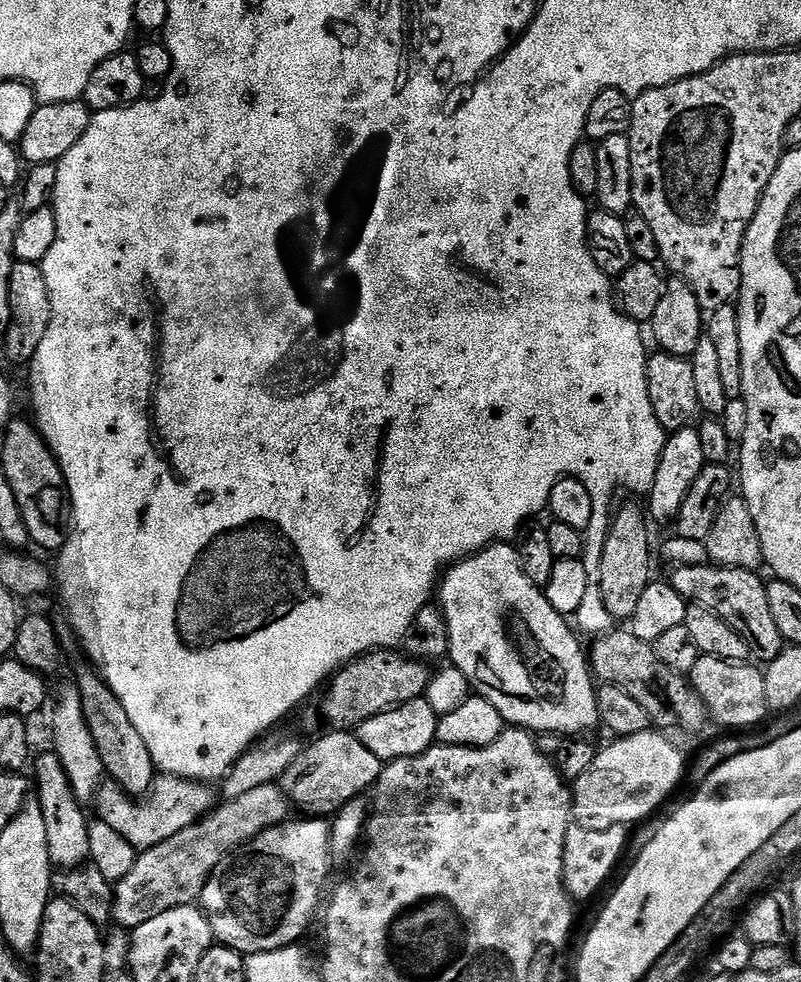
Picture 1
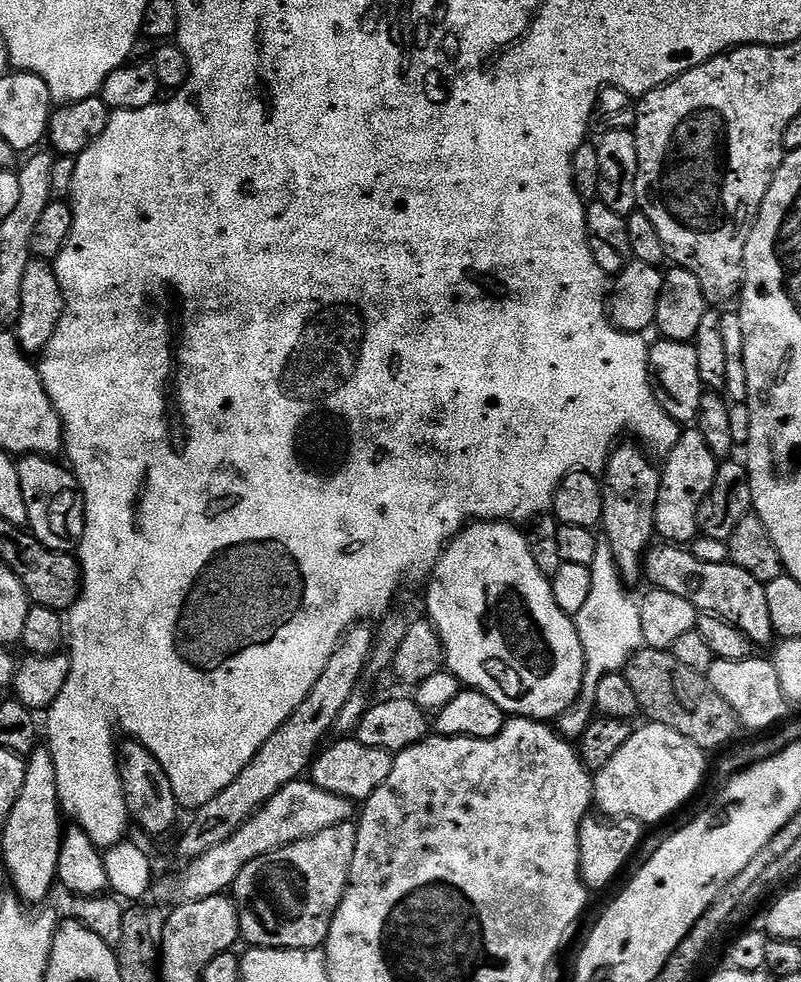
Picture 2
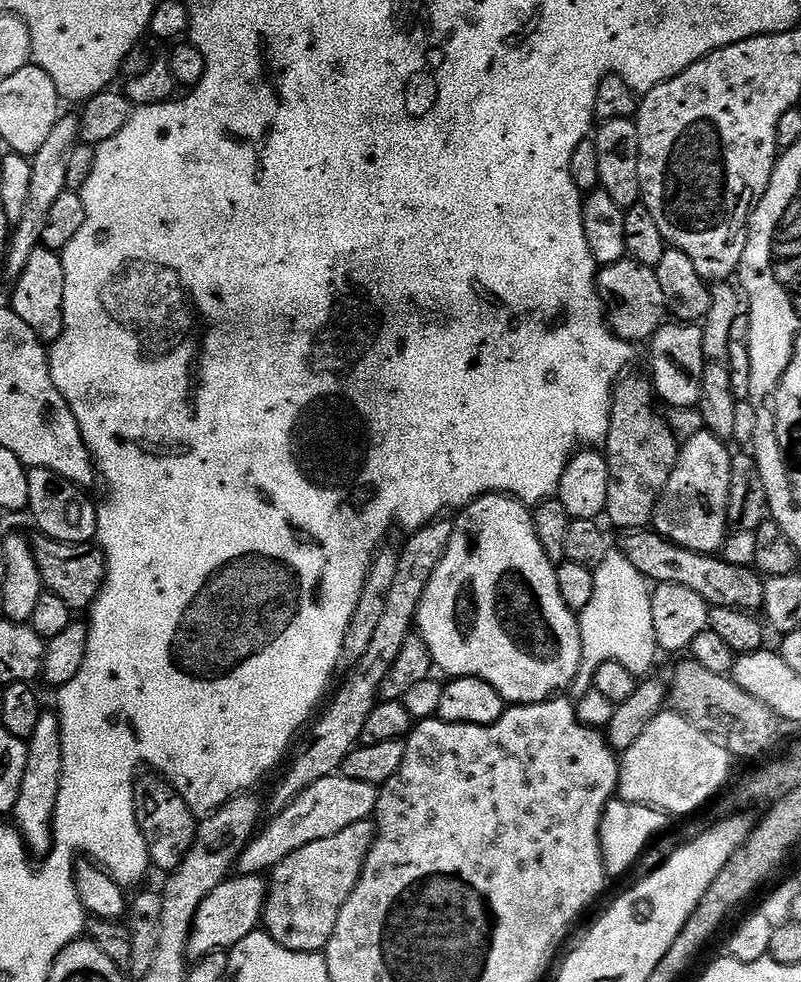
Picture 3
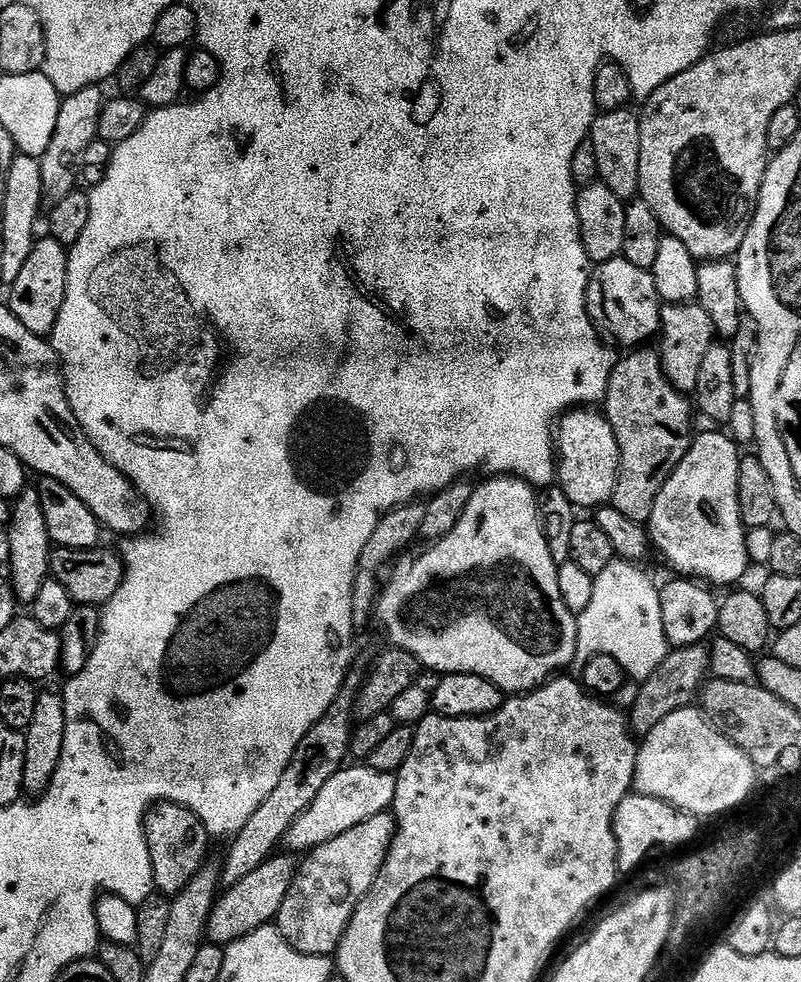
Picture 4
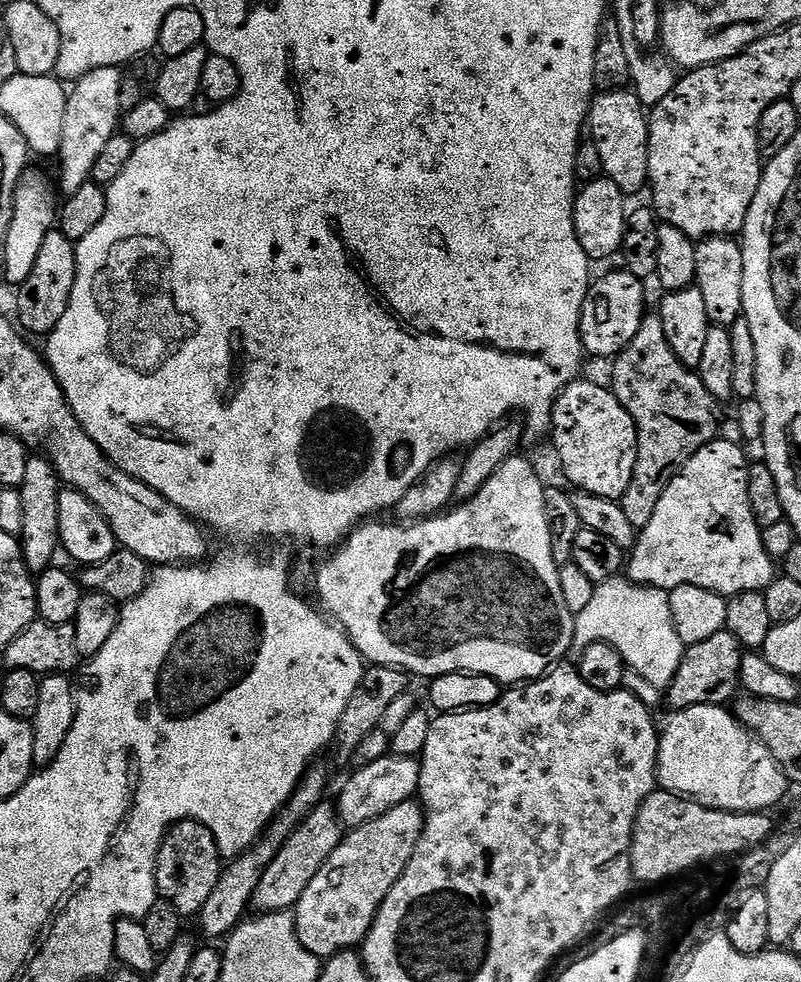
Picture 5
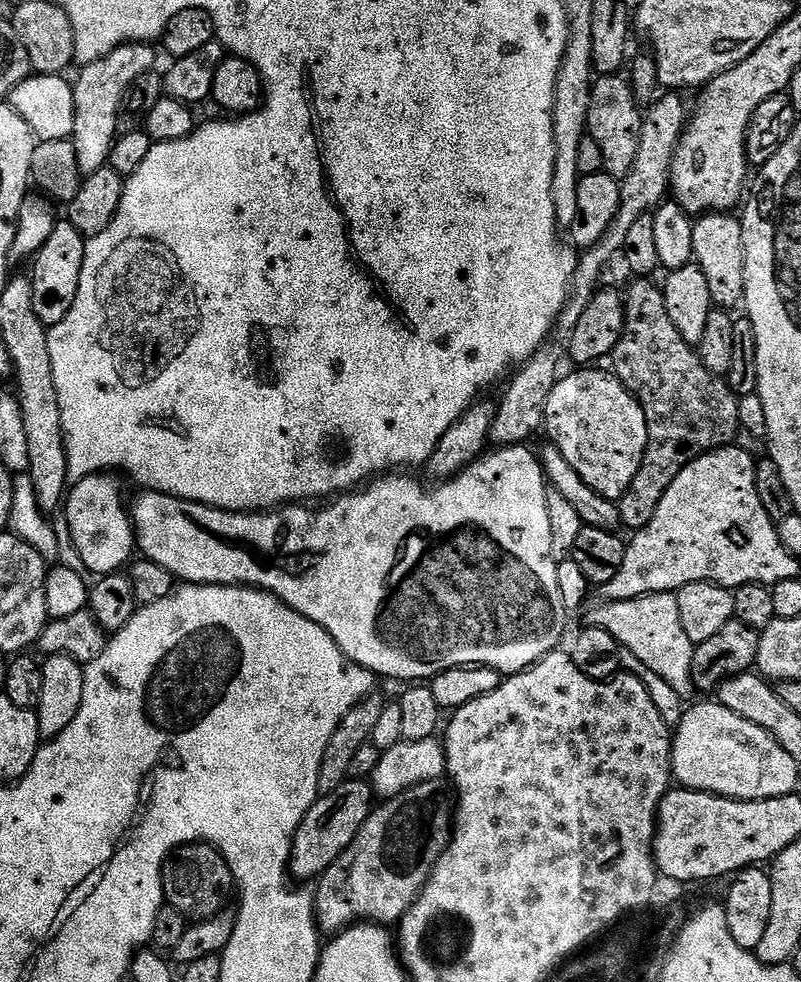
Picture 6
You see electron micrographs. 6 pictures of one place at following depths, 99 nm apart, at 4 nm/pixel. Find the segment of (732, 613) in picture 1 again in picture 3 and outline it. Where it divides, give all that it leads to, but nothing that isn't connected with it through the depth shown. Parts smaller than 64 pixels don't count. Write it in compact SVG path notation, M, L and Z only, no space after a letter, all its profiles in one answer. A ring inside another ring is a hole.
M632 530L625 536L628 537L622 545L623 554L630 558L634 570L638 570L645 580L656 584L686 586L686 590L702 594L704 601L714 608L733 608L753 614L763 609L764 580L751 567L734 566L716 554L688 552L664 536L659 536L655 530Z

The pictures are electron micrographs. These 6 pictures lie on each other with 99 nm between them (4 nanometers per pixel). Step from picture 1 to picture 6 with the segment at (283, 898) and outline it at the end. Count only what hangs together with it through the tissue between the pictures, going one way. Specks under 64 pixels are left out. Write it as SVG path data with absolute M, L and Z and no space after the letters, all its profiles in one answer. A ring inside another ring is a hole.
M443 779L422 782L402 794L385 799L381 804L384 804L381 808L373 807L369 811L362 830L358 830L358 838L354 838L354 842L346 846L338 862L334 862L334 866L330 866L330 870L326 870L315 885L316 927L321 933L345 932L352 925L361 922L381 926L395 925L420 897L420 892L436 869L436 863L452 840L454 792Z

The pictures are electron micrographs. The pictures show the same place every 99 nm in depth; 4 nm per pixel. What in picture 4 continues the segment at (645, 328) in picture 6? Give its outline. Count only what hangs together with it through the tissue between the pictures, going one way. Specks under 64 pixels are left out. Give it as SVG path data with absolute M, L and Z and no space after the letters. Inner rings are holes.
M648 349L629 351L624 357L617 359L612 365L612 373L608 379L608 389L602 401L602 411L607 416L614 434L618 438L620 451L620 474L618 486L612 495L611 507L624 514L630 522L647 525L650 514L654 514L654 502L658 502L658 494L662 494L662 486L678 470L678 462L686 458L686 450L690 450L694 439L694 404L685 393L679 392L666 378L660 365L660 353Z

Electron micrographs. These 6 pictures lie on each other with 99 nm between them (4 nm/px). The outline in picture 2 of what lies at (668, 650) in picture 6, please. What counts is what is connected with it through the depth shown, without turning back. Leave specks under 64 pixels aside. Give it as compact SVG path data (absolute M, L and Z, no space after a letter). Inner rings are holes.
M606 542L598 546L598 554L594 554L591 564L590 595L582 610L574 618L578 638L584 651L584 681L580 691L578 706L568 709L567 719L583 721L596 712L596 695L598 682L611 672L619 672L632 659L634 653L645 647L642 632L642 614L638 607L637 597L632 597L620 576L618 566L614 562L614 554Z

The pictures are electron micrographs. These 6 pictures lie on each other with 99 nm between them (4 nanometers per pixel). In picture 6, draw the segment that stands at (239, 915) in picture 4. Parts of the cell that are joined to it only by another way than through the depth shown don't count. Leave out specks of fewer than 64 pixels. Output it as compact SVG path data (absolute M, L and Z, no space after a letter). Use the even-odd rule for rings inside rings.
M347 779L338 790L325 792L310 806L306 818L298 826L296 836L292 840L292 858L290 861L290 876L296 882L308 882L304 880L315 881L324 875L334 862L358 838L358 830L366 822L370 811L370 805L373 803L374 793L371 783L368 780Z

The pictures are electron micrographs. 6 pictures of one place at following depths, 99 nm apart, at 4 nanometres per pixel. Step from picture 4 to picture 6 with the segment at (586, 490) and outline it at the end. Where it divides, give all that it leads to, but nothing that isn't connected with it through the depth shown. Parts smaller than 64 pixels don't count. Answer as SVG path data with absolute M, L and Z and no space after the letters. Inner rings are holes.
M584 366L572 370L576 372L569 376L561 375L557 379L554 390L550 390L550 402L546 402L544 428L552 431L551 439L556 448L562 450L562 458L566 458L566 462L578 470L578 478L582 478L590 490L602 494L608 500L619 501L642 466L648 445L648 423L643 406L628 391L628 387L611 371L599 372L598 369L596 366Z

